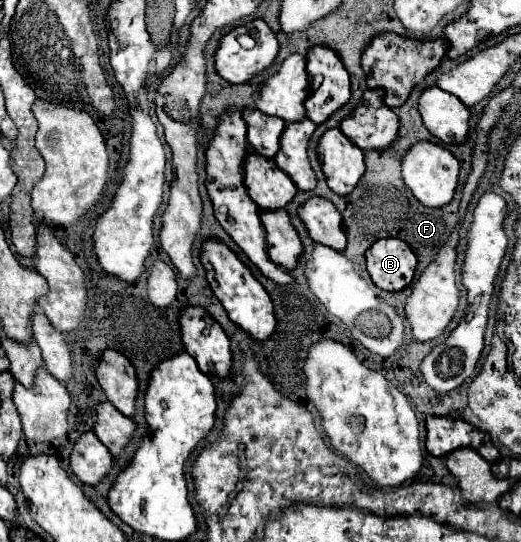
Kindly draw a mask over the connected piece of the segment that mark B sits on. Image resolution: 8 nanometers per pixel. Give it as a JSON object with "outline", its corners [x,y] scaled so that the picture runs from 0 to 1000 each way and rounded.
{"outline":[[[727,441],[704,463],[704,500],[716,522],[739,537],[774,537],[789,526],[800,470],[770,441]]]}

